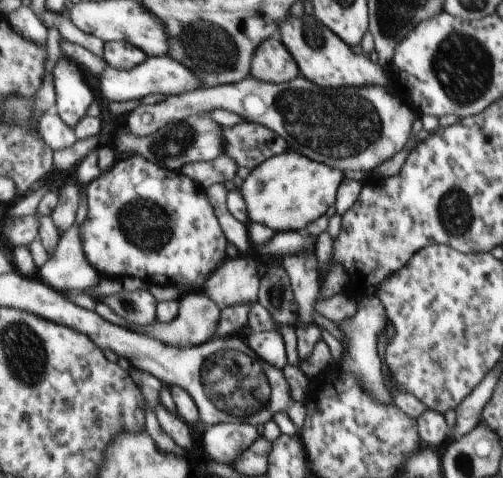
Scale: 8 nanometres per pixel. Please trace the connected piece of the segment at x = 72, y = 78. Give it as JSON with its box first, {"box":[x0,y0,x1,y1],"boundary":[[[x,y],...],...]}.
{"box":[54,57,95,127],"boundary":[[[59,57],[54,69],[55,110],[70,127],[74,127],[95,101],[95,93],[87,83],[80,65],[69,57]]]}

